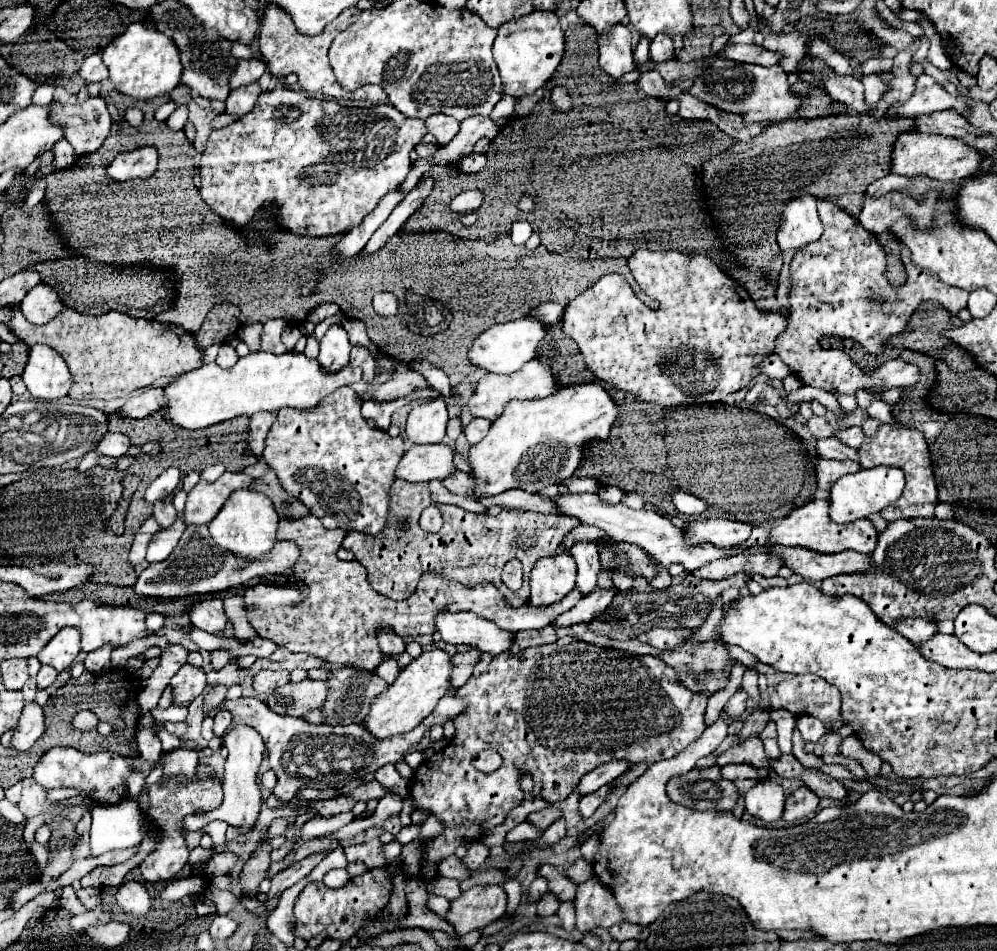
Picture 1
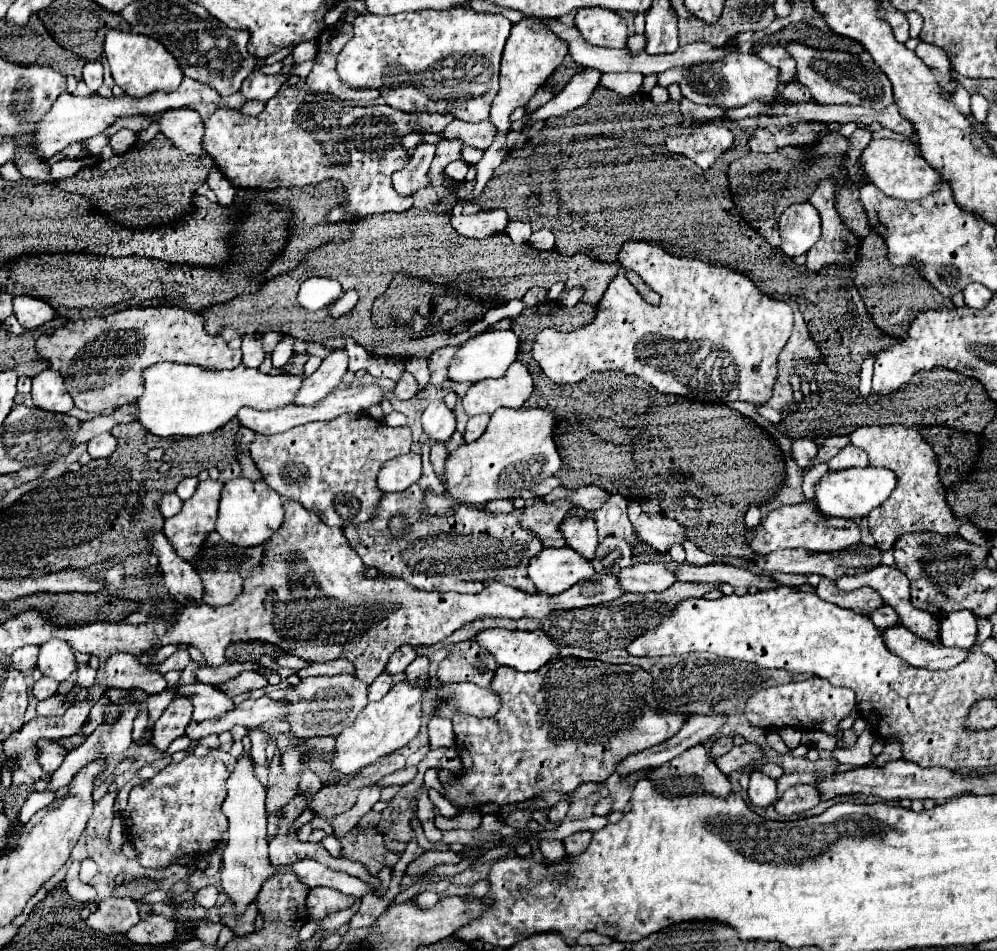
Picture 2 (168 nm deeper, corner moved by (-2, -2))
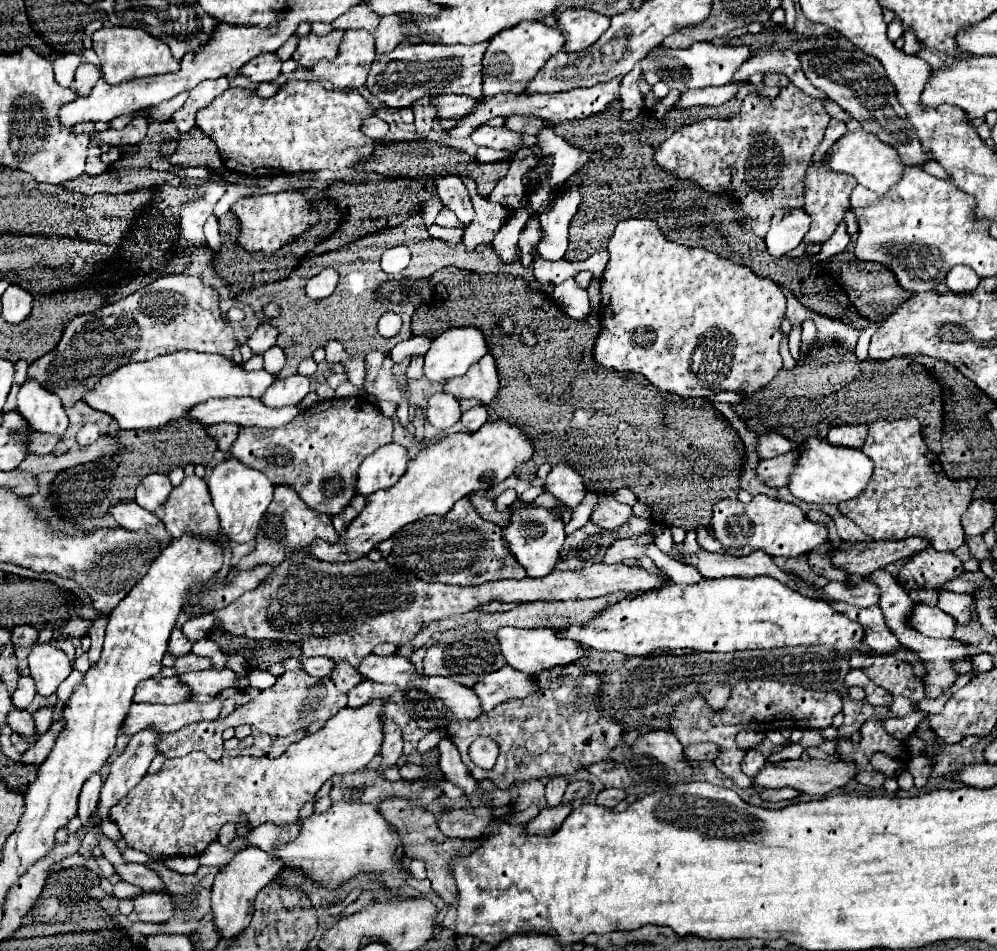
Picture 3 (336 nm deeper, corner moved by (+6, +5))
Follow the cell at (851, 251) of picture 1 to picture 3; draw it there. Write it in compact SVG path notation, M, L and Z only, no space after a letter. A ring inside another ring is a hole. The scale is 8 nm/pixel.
M808 167L806 173L806 187L804 187L804 211L812 217L812 227L804 235L804 243L824 243L832 237L836 227L842 223L846 209L850 207L850 193L856 187L856 179L852 175L840 175L832 173L824 167Z

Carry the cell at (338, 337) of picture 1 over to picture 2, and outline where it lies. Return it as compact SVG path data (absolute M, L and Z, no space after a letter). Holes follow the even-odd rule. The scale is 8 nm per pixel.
M334 348L322 360L320 368L304 380L304 384L296 396L296 404L310 406L310 404L324 400L324 396L328 396L328 392L332 392L340 386L342 376L346 372L348 372L348 352L344 348Z

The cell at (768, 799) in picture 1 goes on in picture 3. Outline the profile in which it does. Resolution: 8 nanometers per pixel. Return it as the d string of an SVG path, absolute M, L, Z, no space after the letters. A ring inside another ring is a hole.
M750 749L750 751L746 751L746 755L742 759L742 771L748 777L754 777L764 767L764 763L766 763L764 755L760 751L756 751L756 749Z

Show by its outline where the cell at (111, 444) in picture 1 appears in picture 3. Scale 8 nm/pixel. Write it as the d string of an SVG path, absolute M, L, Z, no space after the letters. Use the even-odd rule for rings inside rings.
M88 423L88 425L84 425L84 427L78 431L78 435L76 435L76 441L78 441L78 445L86 447L86 445L94 443L98 437L100 437L100 433L98 433L98 427L96 427L96 425L92 425L92 423Z

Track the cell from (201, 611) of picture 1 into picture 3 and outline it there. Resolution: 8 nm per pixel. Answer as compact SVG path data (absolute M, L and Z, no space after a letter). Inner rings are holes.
M120 501L118 505L110 507L110 515L116 519L118 525L130 529L130 531L148 531L156 539L160 539L162 545L168 545L172 537L166 533L164 525L158 521L154 513L148 513L144 507L136 505L136 501Z

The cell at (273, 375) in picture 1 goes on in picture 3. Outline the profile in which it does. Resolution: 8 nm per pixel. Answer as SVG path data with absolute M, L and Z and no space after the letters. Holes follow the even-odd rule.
M176 351L170 355L154 357L144 363L128 363L102 377L90 393L82 397L86 405L96 411L108 413L120 429L158 429L168 421L182 417L194 405L212 397L262 397L274 383L270 373L252 371L246 373L240 365L234 365L222 355L208 355L198 351Z

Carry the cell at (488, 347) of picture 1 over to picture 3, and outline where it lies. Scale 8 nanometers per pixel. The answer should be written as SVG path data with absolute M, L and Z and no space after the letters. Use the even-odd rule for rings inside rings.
M450 327L440 333L424 355L424 375L430 381L460 377L468 367L488 353L484 335L476 327Z

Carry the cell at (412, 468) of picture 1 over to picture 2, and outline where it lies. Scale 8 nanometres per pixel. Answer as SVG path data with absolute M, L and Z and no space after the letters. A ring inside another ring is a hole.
M410 452L390 460L378 474L378 488L382 492L400 492L406 490L410 484L418 482L422 476L422 460L420 454Z

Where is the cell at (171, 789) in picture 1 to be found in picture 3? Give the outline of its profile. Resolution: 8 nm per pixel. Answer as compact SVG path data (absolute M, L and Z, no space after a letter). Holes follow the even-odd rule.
M370 701L368 705L362 705L362 707L358 707L358 709L344 707L344 709L338 711L336 717L328 719L326 725L324 725L318 733L306 735L304 739L292 743L278 759L270 759L270 757L258 757L258 759L256 759L256 757L248 757L248 755L236 755L236 757L222 757L220 761L212 761L212 759L206 757L206 753L200 753L200 751L188 753L186 757L180 757L180 759L166 759L164 765L162 765L162 769L160 769L158 773L154 773L154 775L144 775L144 779L142 779L124 799L120 799L120 801L110 809L110 817L116 821L116 825L118 825L120 833L122 833L122 837L124 837L124 841L126 841L132 849L138 849L138 851L142 851L142 853L146 853L146 855L150 855L150 857L154 857L154 859L158 859L158 857L162 857L162 855L180 855L180 857L196 857L196 855L202 855L202 853L206 851L206 847L208 847L212 841L216 841L220 827L222 827L224 823L238 823L240 817L244 817L244 819L250 823L252 829L258 827L258 825L262 825L262 823L268 823L268 821L270 821L270 823L276 823L276 825L282 825L282 823L296 823L296 821L298 821L298 811L302 809L302 805L304 805L306 801L310 801L310 799L316 795L316 791L318 791L328 779L332 779L334 775L354 773L354 771L362 769L374 755L380 753L380 745L382 745L382 721L380 721L380 717L382 717L382 715L384 715L384 705L382 705L382 701Z

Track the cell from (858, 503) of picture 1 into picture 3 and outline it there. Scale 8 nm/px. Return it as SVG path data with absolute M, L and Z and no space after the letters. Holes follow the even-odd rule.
M808 437L804 443L796 445L800 451L796 467L788 477L790 493L806 503L842 503L846 499L858 497L872 477L874 465L860 449L844 449L842 445L832 445L828 439Z

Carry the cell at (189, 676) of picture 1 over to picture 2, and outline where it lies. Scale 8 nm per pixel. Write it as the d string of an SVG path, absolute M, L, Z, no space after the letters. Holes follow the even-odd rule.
M176 696L168 704L164 714L156 720L152 744L158 750L168 748L174 738L184 734L190 720L192 720L192 700L188 700L186 696Z

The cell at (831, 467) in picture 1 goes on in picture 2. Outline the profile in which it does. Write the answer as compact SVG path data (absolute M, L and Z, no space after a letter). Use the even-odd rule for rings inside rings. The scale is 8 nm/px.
M846 446L844 450L840 450L840 454L836 454L830 462L828 462L828 470L830 472L838 472L844 468L866 468L868 466L868 456L866 452L862 452L856 446Z

